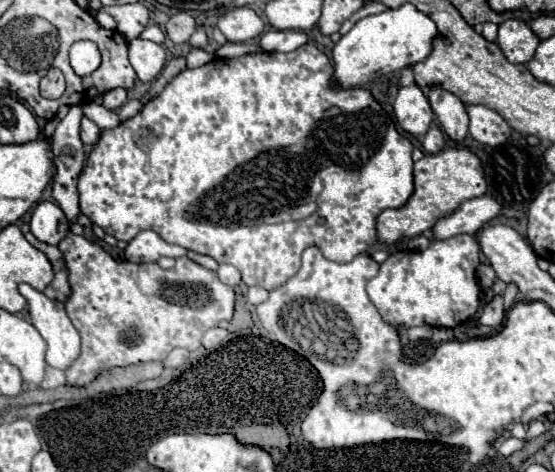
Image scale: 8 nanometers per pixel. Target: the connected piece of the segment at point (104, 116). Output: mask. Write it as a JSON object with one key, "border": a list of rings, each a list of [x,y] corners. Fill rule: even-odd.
{"border":[[[89,102],[83,106],[83,114],[91,120],[95,120],[95,124],[101,128],[101,130],[107,130],[107,128],[115,128],[121,120],[117,116],[117,112],[105,108],[105,106],[99,106],[95,102]]]}

